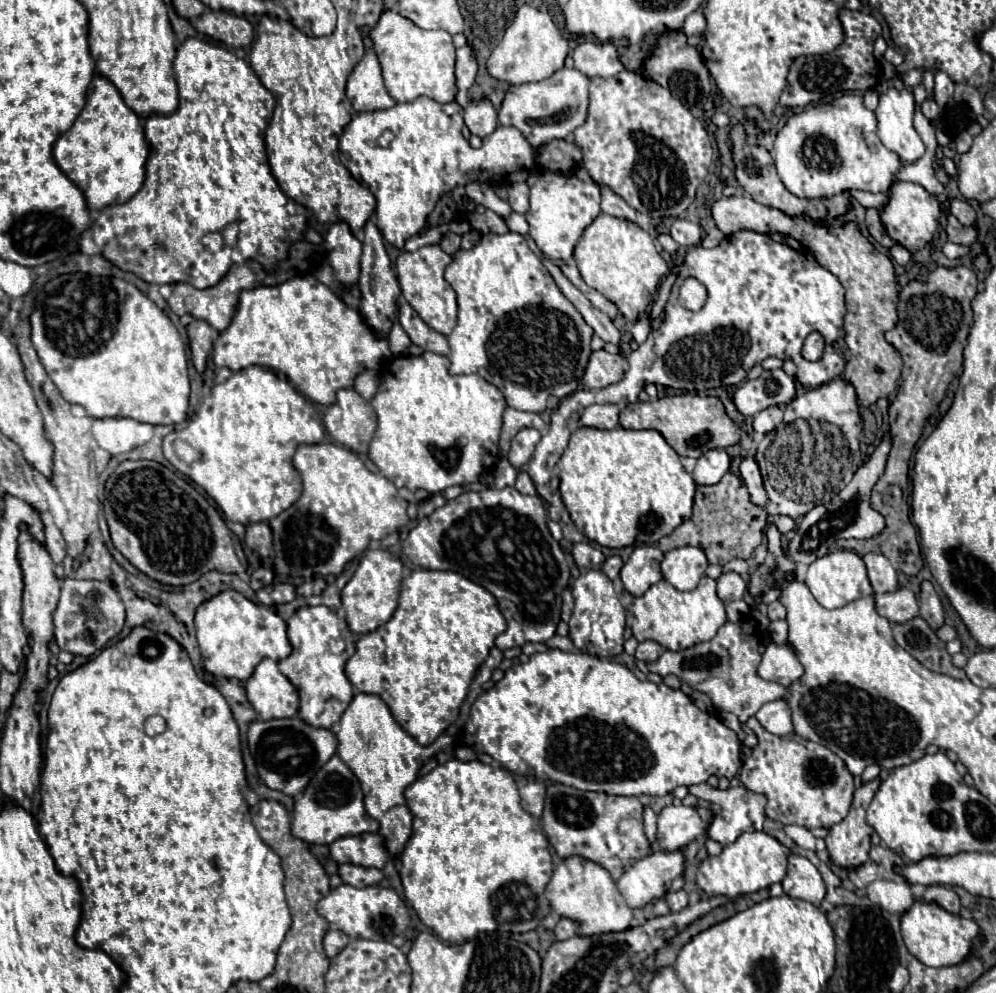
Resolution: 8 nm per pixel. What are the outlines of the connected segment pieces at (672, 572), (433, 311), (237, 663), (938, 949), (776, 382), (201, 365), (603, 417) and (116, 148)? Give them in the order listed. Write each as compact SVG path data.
M695 546L675 548L663 554L661 574L677 590L693 590L699 578L705 574L705 552Z
M423 246L417 252L401 252L395 268L399 286L403 292L403 298L413 306L413 310L423 318L427 326L441 332L443 336L449 336L457 324L457 298L451 284L443 278L445 268L449 266L451 256L441 250L441 246Z
M221 590L205 600L195 612L195 628L203 666L217 678L237 678L245 682L263 658L281 660L291 652L287 624L275 608L255 604L237 590Z
M915 900L909 910L901 914L901 934L907 950L921 960L925 966L953 966L965 960L965 952L969 952L969 944L977 940L977 924L973 920L965 920L957 914L943 910L935 902Z
M765 370L757 380L745 380L733 394L743 416L753 416L769 406L787 404L795 398L795 380L783 370Z
M193 320L187 326L187 334L189 334L193 366L195 366L195 370L199 374L203 374L203 370L207 366L207 358L209 358L209 354L213 350L213 334L215 334L215 330L203 320Z
M591 404L579 418L581 426L599 428L599 430L613 430L619 426L619 408L615 404Z
M95 76L87 90L87 104L75 124L53 146L57 166L83 192L91 210L129 200L145 180L147 144L137 114L125 106L119 90L103 76Z

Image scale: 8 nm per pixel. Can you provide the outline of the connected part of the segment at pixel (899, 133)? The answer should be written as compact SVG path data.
M895 88L881 94L875 110L879 140L885 148L899 154L903 162L915 162L925 154L925 144L913 128L913 110L913 92Z

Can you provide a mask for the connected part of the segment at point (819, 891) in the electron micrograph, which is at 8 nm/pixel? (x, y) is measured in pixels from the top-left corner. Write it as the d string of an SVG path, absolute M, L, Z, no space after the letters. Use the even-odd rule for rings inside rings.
M789 856L787 876L783 878L783 890L791 898L799 898L811 902L813 906L821 906L825 898L825 884L821 880L819 870L803 856Z

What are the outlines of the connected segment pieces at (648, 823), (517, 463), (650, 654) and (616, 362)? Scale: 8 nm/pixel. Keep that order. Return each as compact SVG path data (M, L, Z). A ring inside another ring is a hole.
M647 806L645 808L645 832L647 832L647 836L649 836L649 840L653 842L655 840L655 832L657 830L657 816L655 816L655 812Z
M523 428L523 430L519 430L517 436L511 442L511 450L509 450L509 456L507 456L509 462L515 468L523 468L529 462L531 454L533 454L537 442L539 442L539 438L541 438L541 434L535 428Z
M645 640L645 642L641 642L641 644L637 646L635 658L637 658L637 660L645 660L645 662L653 662L653 660L657 660L657 656L661 656L661 652L663 652L663 648L661 648L657 642Z
M597 350L591 354L589 364L585 368L583 384L591 390L605 388L609 384L615 384L625 374L627 360L619 354L609 354L605 350Z

